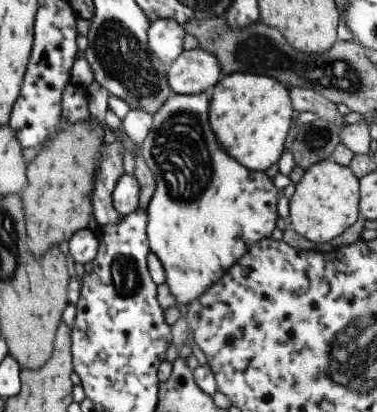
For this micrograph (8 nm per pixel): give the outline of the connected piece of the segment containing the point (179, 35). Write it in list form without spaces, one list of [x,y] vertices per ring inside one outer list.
[[[157,18],[151,21],[148,43],[156,57],[166,65],[166,69],[184,51],[186,35],[183,25],[171,18]]]

